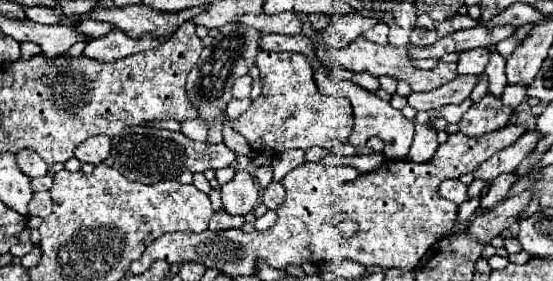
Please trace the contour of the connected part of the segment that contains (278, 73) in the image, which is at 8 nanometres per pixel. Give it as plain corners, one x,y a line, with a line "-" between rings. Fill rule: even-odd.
259,52
257,54
257,68
261,70
261,80
263,80
263,90
259,98
251,102
251,106
241,114
241,118
231,120
231,128
243,134
251,148
259,154
265,156
277,156
285,150
293,148
313,148
321,146
325,150
333,150
337,146
343,146
349,142
349,134
353,130
353,110
351,102
343,96
323,96
319,94
315,80
313,80
313,68
307,62
303,54
293,54
293,52

